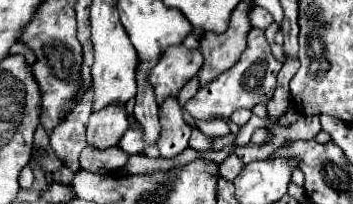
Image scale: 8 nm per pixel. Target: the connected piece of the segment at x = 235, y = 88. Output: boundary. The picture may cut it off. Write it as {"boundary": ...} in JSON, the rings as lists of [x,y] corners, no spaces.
{"boundary":[[[253,28],[249,32],[249,46],[241,54],[237,64],[231,66],[229,70],[225,70],[223,74],[219,74],[215,80],[211,80],[211,84],[201,86],[199,92],[185,104],[185,110],[195,120],[215,120],[215,118],[229,120],[229,116],[239,108],[251,110],[259,102],[267,104],[275,92],[279,70],[281,70],[281,62],[277,62],[273,58],[263,30]]]}

